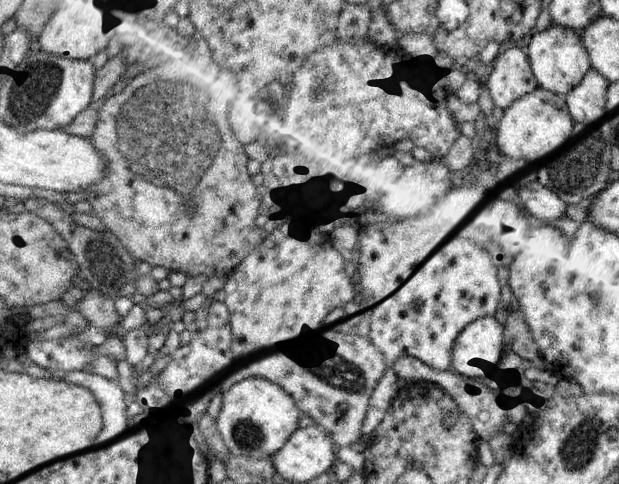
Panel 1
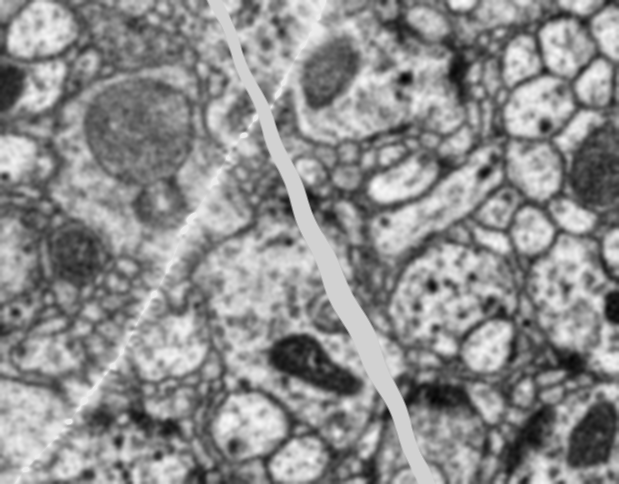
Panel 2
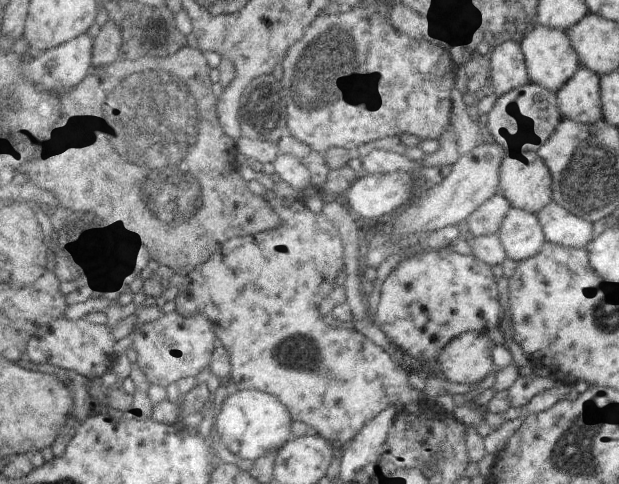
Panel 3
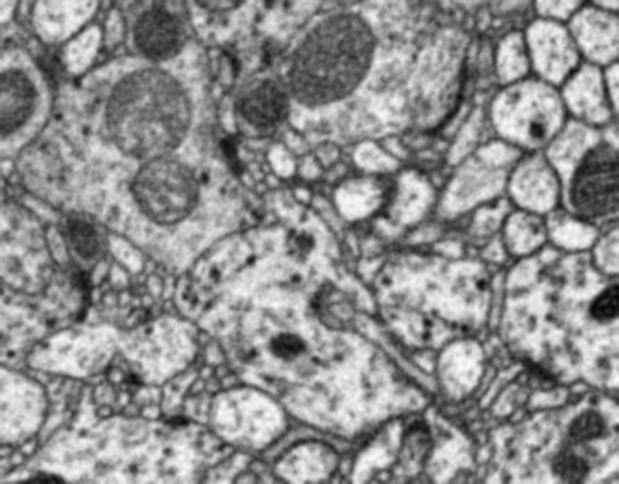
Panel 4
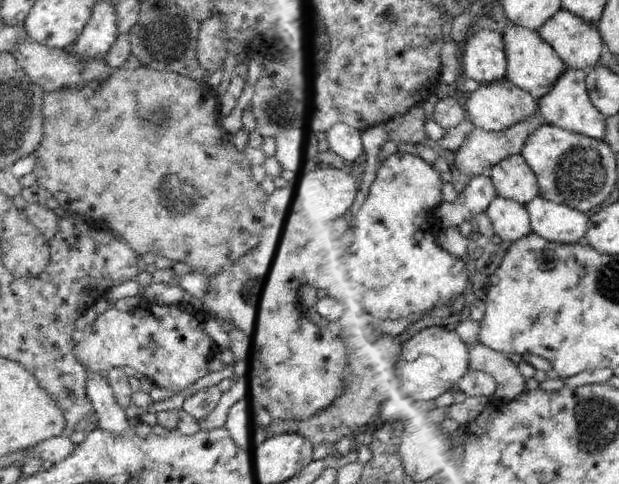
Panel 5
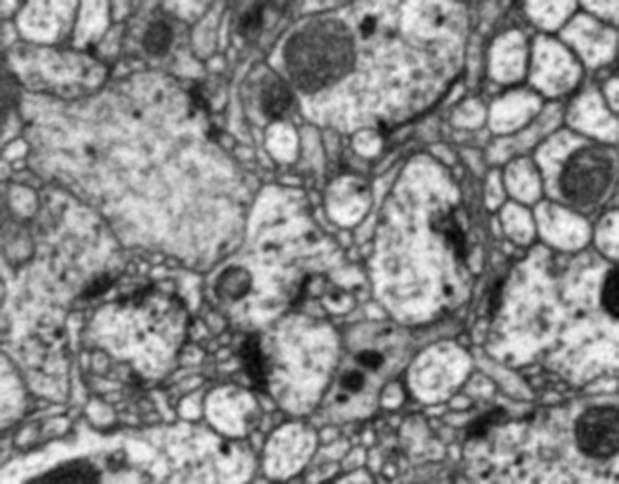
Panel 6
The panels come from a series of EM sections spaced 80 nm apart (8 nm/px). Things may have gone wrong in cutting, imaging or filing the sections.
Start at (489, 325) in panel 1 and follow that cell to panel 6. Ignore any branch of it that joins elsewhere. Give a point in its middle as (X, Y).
(439, 371)

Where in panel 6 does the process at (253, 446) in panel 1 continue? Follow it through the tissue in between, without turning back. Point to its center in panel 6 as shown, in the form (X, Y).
(232, 411)

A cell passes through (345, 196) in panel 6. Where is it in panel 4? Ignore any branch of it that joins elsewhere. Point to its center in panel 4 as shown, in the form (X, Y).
(356, 199)

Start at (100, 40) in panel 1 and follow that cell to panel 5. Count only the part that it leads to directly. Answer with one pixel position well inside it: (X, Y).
(61, 12)

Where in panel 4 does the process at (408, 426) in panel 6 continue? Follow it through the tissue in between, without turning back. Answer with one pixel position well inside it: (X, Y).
(453, 449)

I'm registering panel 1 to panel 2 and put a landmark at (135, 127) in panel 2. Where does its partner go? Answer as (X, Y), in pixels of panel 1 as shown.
(159, 127)

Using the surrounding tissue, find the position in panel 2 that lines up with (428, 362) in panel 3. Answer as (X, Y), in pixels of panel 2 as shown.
(442, 352)

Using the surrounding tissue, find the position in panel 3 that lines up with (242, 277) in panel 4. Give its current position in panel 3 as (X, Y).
(254, 278)

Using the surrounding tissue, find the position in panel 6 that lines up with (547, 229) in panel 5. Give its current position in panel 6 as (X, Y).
(554, 238)

